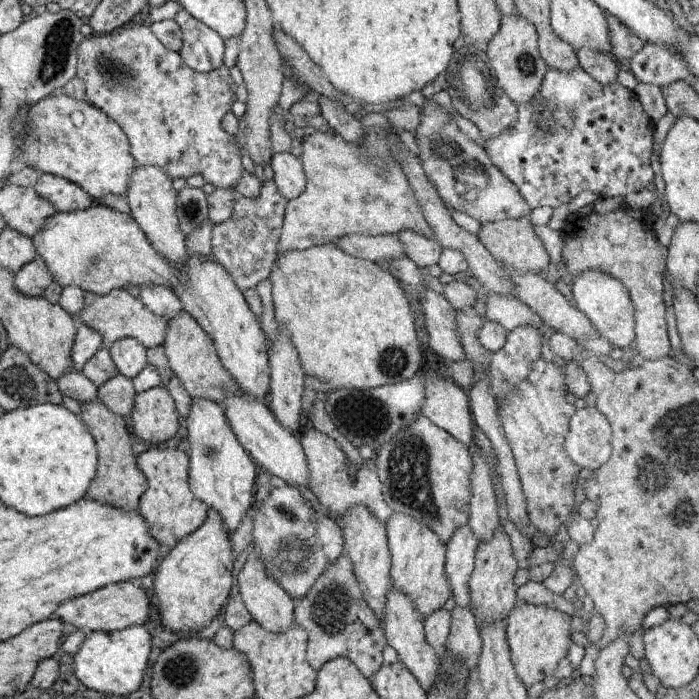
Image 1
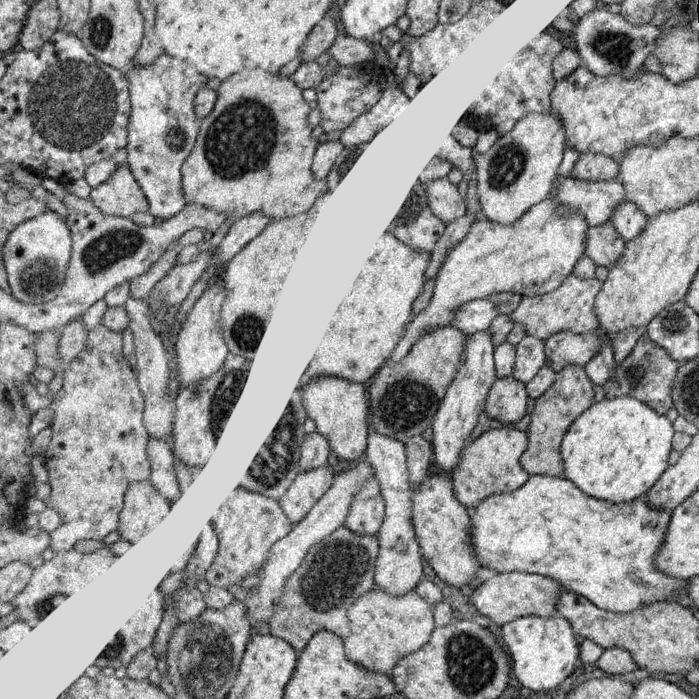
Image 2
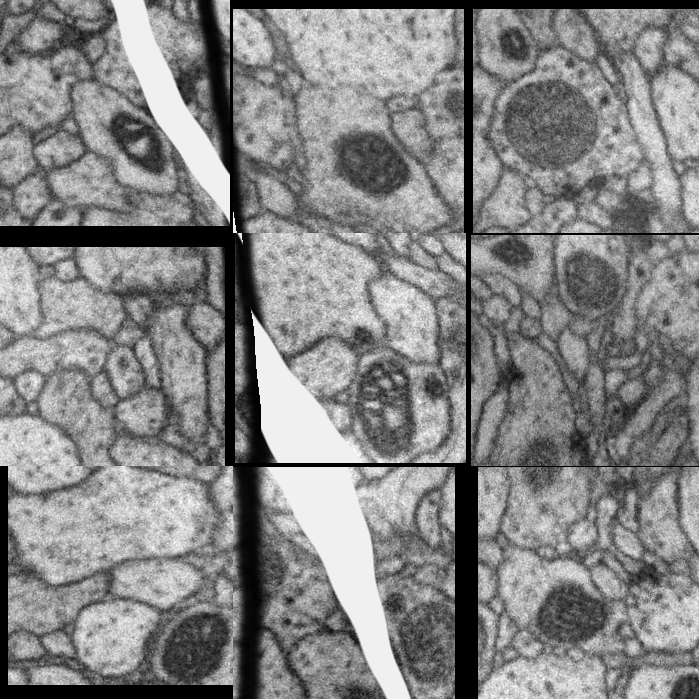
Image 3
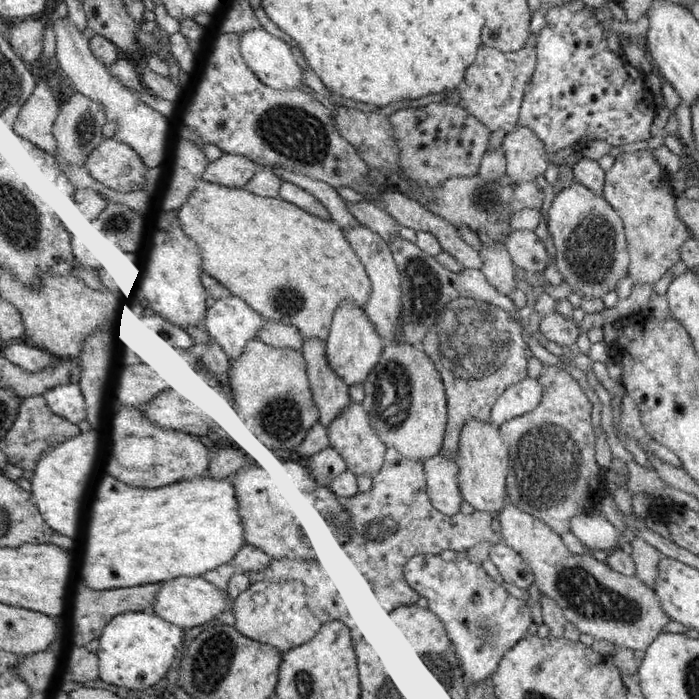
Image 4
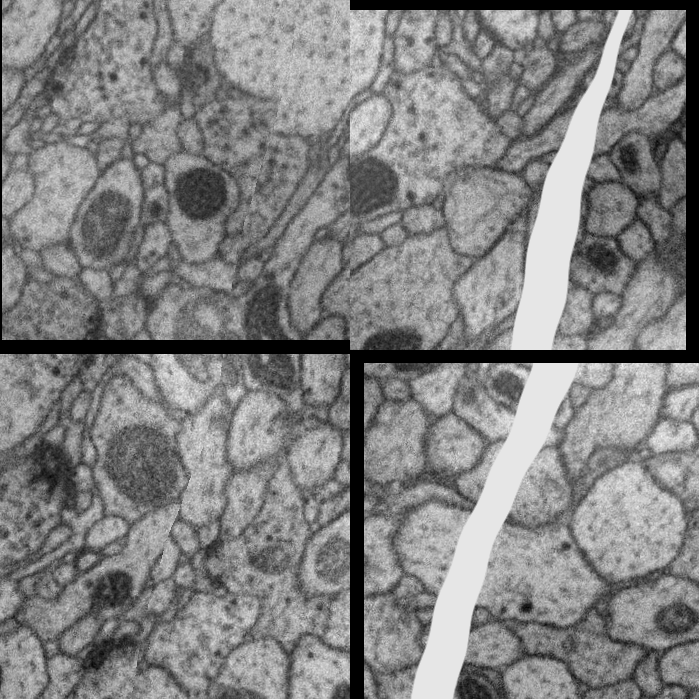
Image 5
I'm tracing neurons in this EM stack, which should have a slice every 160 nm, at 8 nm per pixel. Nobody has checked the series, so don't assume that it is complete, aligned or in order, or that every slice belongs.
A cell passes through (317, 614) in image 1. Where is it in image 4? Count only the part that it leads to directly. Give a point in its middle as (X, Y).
(396, 522)

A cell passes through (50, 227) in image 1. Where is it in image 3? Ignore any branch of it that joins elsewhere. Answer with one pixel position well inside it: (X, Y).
(152, 257)

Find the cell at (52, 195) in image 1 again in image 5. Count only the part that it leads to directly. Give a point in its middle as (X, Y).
(612, 205)

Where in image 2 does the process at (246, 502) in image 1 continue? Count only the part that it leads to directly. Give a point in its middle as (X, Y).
(465, 396)

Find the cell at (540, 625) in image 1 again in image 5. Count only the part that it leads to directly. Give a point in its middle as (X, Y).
(111, 585)

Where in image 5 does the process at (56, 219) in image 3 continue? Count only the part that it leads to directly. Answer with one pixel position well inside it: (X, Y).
(599, 266)

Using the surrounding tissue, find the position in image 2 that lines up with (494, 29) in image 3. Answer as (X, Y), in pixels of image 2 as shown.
(125, 10)

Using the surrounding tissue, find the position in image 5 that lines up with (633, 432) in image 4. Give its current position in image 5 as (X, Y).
(62, 436)

